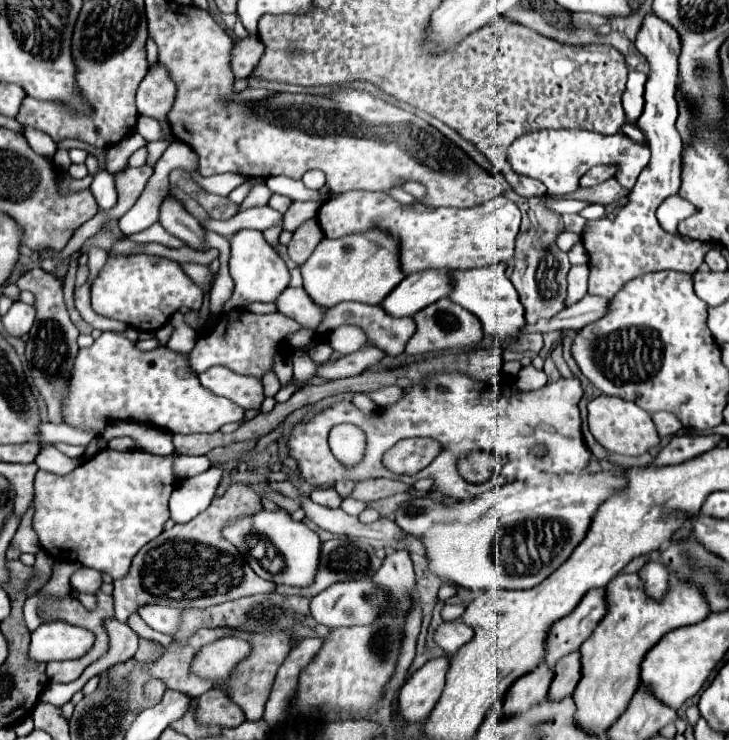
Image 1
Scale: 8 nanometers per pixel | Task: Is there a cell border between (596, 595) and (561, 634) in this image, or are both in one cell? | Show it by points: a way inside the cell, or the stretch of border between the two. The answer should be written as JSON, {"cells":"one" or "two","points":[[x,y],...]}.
{"cells":"one","points":[[572,625]]}

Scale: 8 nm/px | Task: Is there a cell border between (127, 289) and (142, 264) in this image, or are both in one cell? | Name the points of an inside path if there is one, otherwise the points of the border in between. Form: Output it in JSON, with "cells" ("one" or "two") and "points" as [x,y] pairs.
{"cells":"one","points":[[124,273]]}

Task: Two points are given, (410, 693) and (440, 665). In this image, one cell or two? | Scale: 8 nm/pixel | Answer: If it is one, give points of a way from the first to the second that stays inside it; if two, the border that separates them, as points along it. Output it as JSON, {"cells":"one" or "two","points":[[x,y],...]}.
{"cells":"one","points":[[419,695]]}

